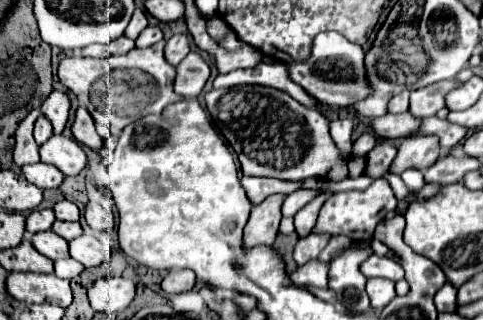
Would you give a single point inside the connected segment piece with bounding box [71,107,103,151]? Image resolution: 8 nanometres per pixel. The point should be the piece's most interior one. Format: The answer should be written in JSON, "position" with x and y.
{"position":[84,131]}

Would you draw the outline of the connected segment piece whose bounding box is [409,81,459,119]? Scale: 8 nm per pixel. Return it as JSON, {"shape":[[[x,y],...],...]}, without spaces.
{"shape":[[[439,81],[439,83],[427,85],[423,89],[411,91],[411,97],[409,97],[409,113],[411,115],[417,115],[417,119],[435,115],[439,109],[445,107],[443,95],[449,89],[457,87],[457,85],[459,85],[457,81]]]}

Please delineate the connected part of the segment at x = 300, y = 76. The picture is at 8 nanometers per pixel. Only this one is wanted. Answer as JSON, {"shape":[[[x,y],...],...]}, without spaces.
{"shape":[[[321,33],[313,41],[309,59],[289,61],[287,63],[289,79],[301,85],[309,95],[323,103],[331,105],[351,105],[363,97],[367,97],[365,85],[365,69],[363,69],[363,49],[357,43],[349,43],[343,35],[337,33]]]}

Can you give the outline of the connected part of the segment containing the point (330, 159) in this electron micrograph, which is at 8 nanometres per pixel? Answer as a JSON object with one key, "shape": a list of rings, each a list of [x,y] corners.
{"shape":[[[261,85],[213,89],[205,95],[205,107],[235,149],[243,175],[277,177],[285,181],[303,181],[305,177],[345,179],[345,161],[341,161],[339,149],[329,135],[327,117],[303,107],[287,93]]]}

